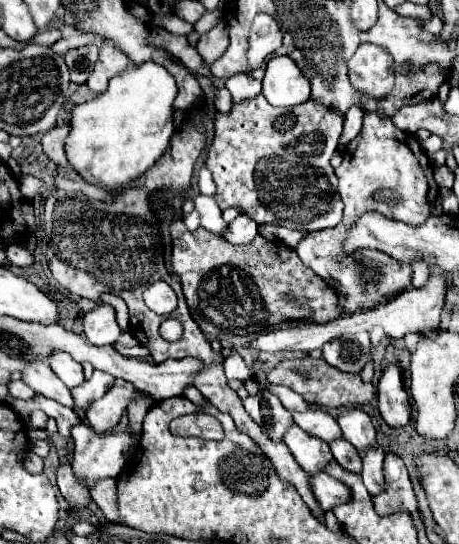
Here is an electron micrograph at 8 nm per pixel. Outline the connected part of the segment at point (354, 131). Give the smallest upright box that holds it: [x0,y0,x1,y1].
[340,108,364,146]

